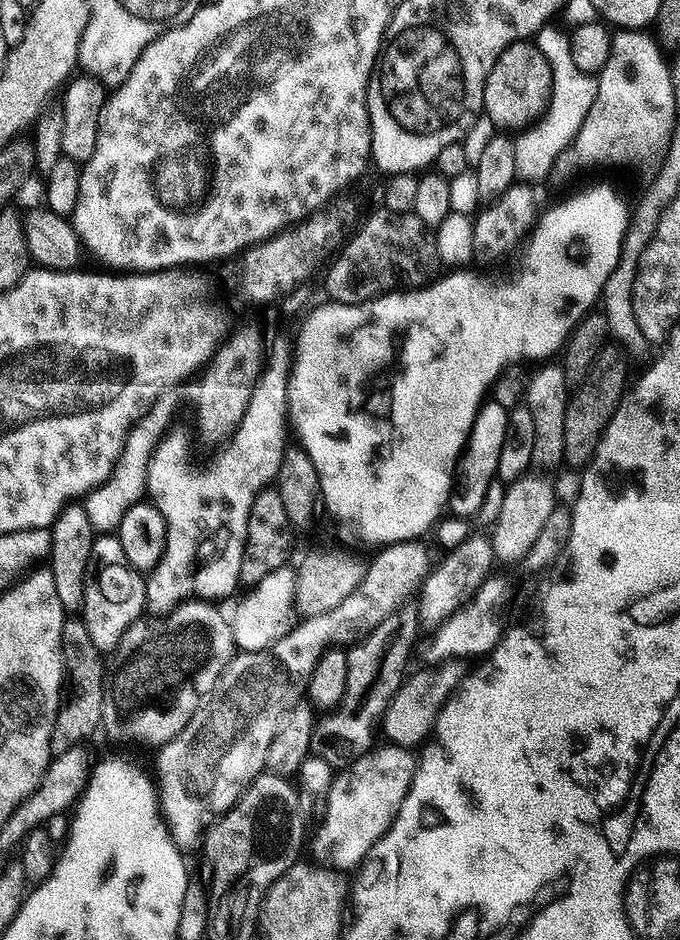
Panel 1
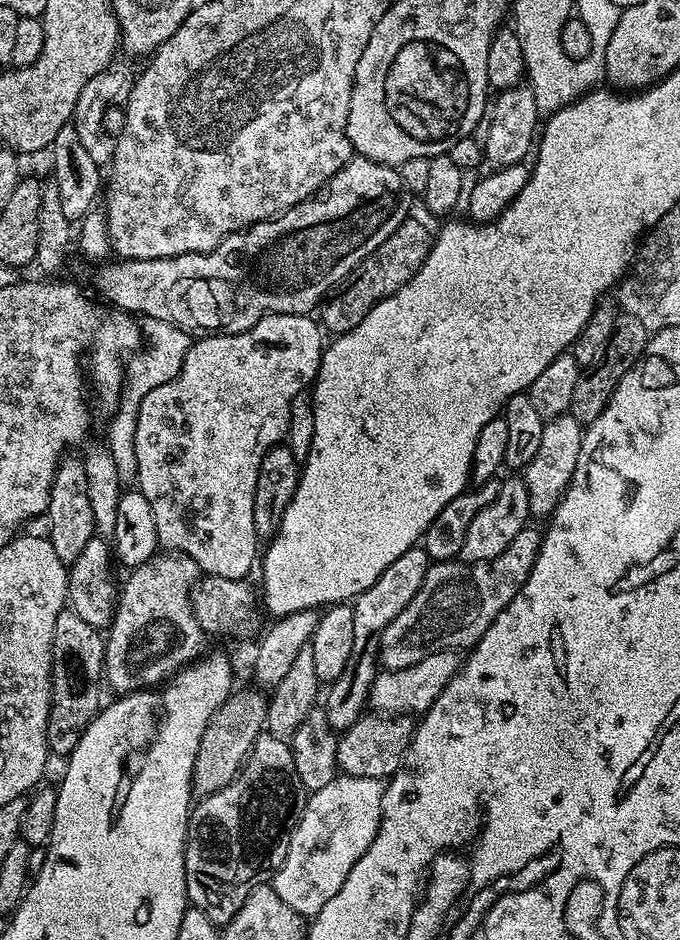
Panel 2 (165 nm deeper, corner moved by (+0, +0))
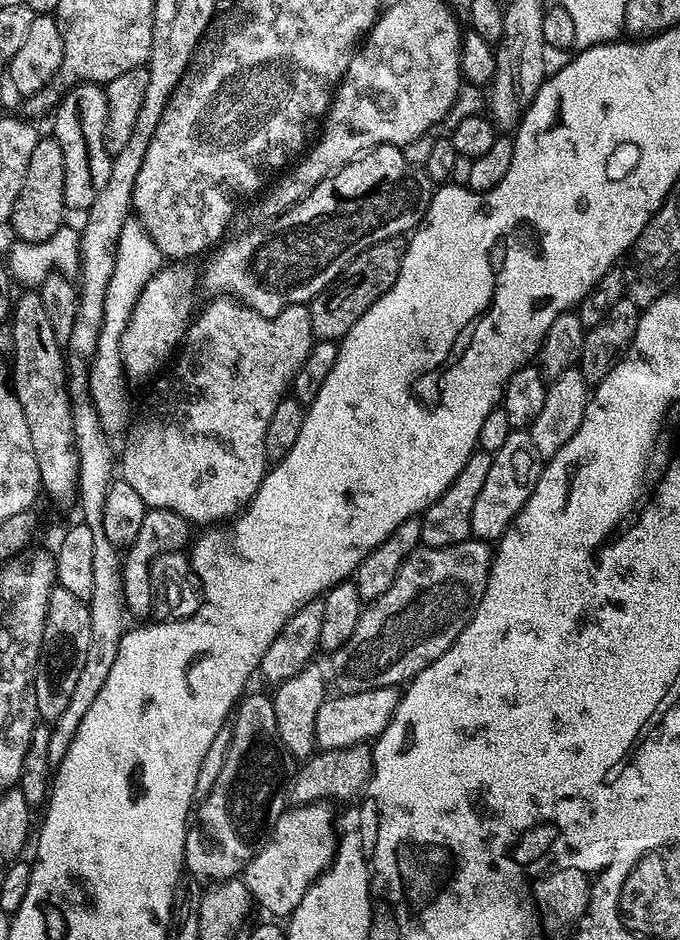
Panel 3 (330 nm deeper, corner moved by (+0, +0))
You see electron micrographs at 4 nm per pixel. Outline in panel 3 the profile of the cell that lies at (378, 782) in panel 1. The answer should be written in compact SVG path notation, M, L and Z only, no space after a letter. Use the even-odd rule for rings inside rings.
M314 803L297 805L287 809L280 816L278 822L272 828L272 833L264 843L256 856L247 864L242 873L244 885L251 893L253 901L260 905L272 915L271 917L286 918L297 908L298 903L302 902L306 890L310 885L329 867L335 856L338 838L336 835L336 822L333 822L334 814L331 805L327 803Z

